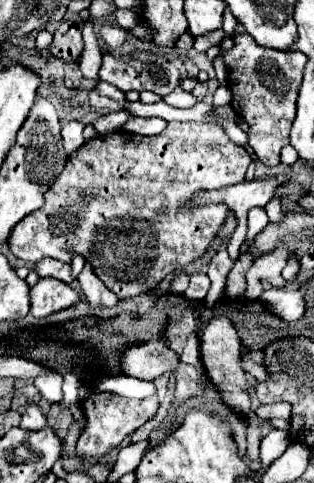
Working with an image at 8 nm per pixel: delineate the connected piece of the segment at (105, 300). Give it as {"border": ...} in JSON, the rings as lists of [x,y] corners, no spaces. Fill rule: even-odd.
{"border":[[[86,262],[84,270],[80,272],[78,276],[78,282],[82,286],[82,292],[84,292],[84,298],[94,304],[94,306],[114,306],[118,302],[118,296],[114,296],[114,292],[110,292],[102,280],[96,276],[94,268],[90,262]]]}

